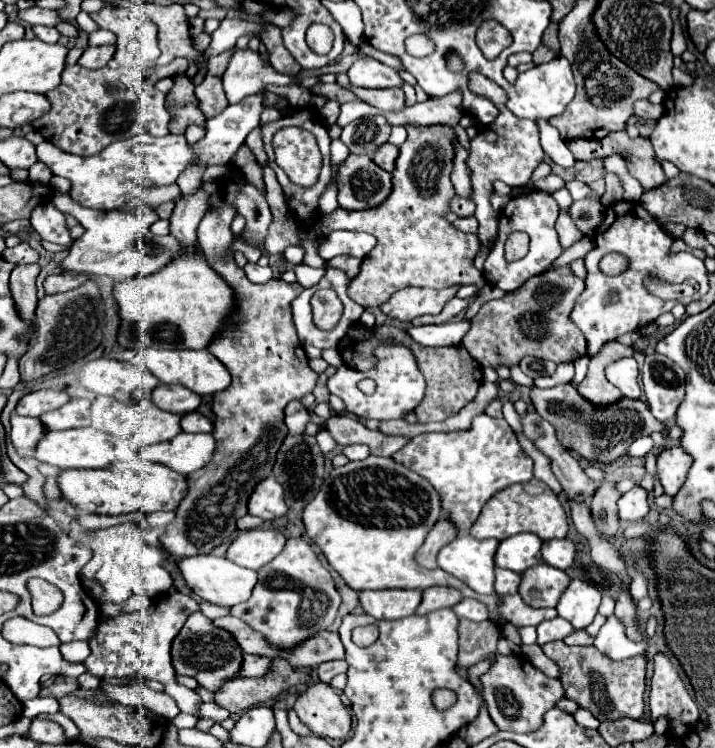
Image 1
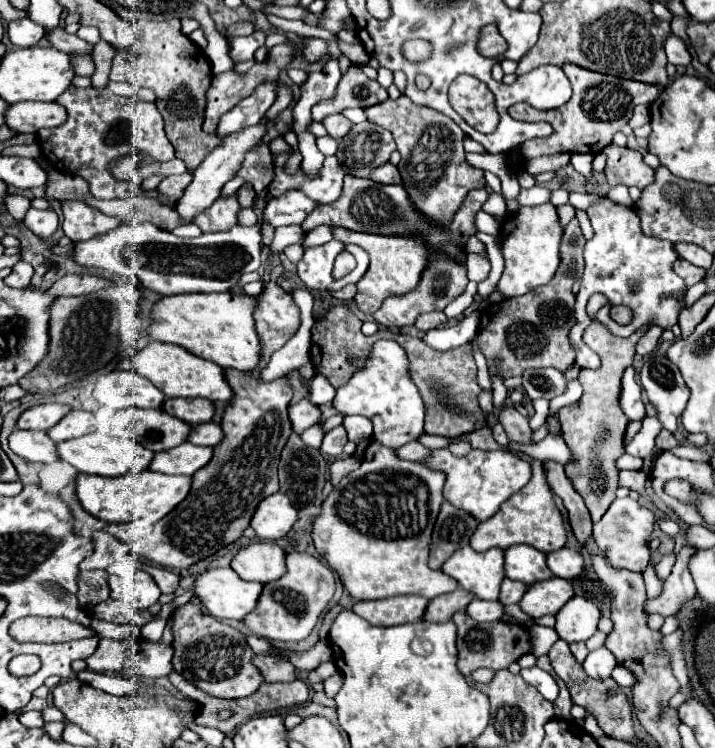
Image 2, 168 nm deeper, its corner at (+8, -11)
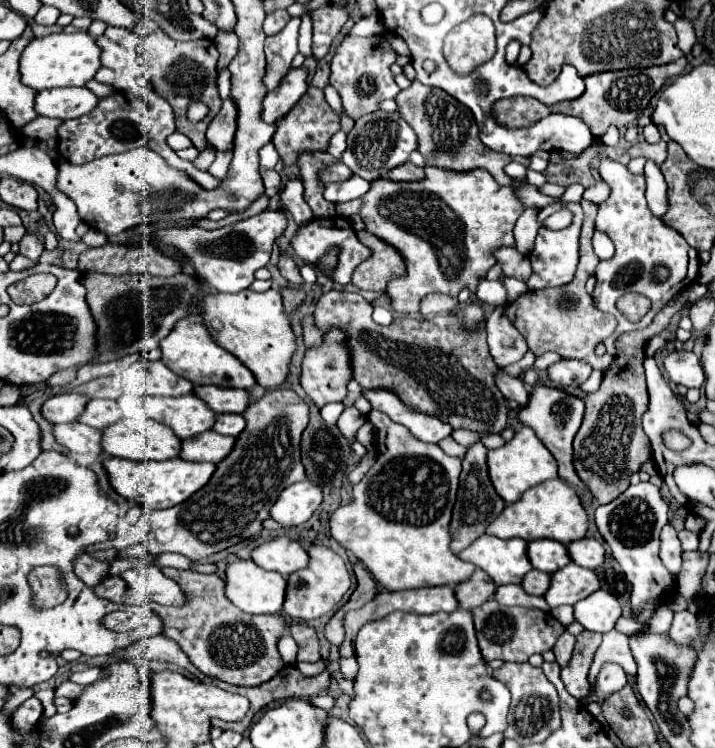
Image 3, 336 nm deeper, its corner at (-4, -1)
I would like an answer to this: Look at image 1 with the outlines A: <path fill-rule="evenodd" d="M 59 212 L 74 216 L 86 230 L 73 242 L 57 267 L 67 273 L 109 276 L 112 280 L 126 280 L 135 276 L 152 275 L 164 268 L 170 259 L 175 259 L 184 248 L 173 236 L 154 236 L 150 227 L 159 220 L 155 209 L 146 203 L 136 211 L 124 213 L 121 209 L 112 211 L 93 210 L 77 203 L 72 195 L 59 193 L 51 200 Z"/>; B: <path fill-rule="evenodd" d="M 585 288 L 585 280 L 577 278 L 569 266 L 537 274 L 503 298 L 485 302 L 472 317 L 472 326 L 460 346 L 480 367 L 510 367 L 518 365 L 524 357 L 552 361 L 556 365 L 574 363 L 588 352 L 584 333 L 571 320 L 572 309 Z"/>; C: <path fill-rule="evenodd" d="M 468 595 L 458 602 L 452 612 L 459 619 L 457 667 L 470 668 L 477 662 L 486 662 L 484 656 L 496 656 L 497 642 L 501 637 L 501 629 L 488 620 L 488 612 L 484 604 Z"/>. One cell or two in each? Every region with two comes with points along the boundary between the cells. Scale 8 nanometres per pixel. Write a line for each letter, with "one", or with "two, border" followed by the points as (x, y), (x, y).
A: one
B: one
C: two, border (459, 619), (465, 618), (472, 622), (487, 619)

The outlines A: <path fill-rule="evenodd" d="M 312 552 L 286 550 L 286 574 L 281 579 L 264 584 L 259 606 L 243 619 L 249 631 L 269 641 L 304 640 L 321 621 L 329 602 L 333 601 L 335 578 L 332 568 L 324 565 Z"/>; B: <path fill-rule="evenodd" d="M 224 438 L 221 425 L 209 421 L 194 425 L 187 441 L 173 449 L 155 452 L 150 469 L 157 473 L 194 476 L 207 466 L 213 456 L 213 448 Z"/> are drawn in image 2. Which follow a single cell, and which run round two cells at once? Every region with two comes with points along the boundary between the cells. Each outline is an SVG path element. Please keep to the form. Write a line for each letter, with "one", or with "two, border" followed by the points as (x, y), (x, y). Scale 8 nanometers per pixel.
A: one
B: two, border (187, 440), (195, 444), (209, 445), (212, 448)

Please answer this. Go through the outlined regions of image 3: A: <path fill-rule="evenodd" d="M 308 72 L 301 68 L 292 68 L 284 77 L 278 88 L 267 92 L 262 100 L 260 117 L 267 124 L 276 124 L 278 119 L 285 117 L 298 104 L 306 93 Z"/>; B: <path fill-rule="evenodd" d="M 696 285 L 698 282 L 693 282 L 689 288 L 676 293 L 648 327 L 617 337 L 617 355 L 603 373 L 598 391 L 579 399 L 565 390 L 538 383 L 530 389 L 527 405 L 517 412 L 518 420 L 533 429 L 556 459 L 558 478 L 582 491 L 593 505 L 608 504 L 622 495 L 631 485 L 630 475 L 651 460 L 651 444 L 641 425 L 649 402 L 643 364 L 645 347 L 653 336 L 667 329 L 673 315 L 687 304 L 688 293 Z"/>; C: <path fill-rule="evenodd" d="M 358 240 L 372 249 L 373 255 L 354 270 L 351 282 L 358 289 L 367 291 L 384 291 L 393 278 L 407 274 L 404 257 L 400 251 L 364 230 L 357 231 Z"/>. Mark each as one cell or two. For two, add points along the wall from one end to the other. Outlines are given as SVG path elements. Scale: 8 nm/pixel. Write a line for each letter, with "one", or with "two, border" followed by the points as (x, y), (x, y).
A: one
B: two, border (583, 399), (581, 424), (572, 439), (572, 463), (596, 504)
C: one

